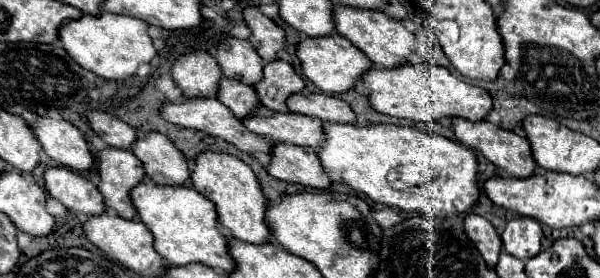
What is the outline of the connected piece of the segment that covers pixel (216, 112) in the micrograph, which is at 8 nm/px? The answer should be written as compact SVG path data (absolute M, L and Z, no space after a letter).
M182 97L178 101L164 101L162 103L162 119L164 121L170 121L172 125L178 125L178 127L188 127L188 129L198 129L198 131L204 131L208 135L214 135L214 137L220 137L232 145L236 145L240 151L244 153L256 153L256 151L262 151L262 153L270 153L272 149L272 141L270 139L264 139L252 131L248 131L238 117L234 117L234 113L224 107L222 103L216 101L216 97L196 97L196 99L188 99L188 97Z

